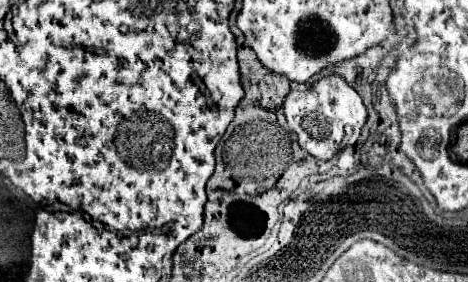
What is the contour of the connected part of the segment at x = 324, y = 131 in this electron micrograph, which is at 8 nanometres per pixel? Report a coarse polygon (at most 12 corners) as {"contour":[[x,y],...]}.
{"contour":[[344,78],[292,90],[284,116],[302,150],[330,160],[368,110]]}

